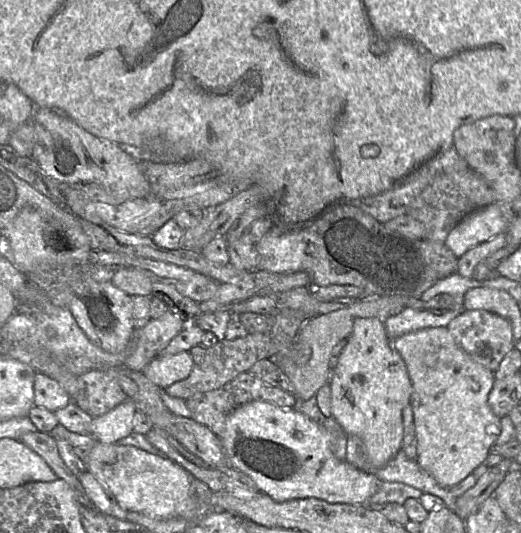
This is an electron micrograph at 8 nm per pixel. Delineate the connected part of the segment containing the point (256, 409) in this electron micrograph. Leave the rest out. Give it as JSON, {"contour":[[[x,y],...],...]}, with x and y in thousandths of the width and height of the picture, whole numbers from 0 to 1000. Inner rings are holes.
{"contour":[[[507,752],[463,760],[438,780],[420,824],[438,872],[480,895],[495,921],[534,942],[605,934],[630,944],[697,947],[722,925],[731,904],[720,884],[649,861],[637,846],[628,809],[564,765],[547,767]]]}

